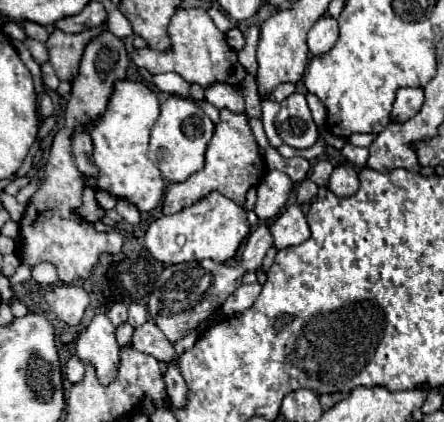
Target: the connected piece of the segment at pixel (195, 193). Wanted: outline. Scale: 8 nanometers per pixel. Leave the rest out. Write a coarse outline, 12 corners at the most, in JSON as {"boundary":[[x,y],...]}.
{"boundary":[[220,111],[206,165],[172,183],[162,215],[218,191],[244,209],[266,161],[246,111]]}

